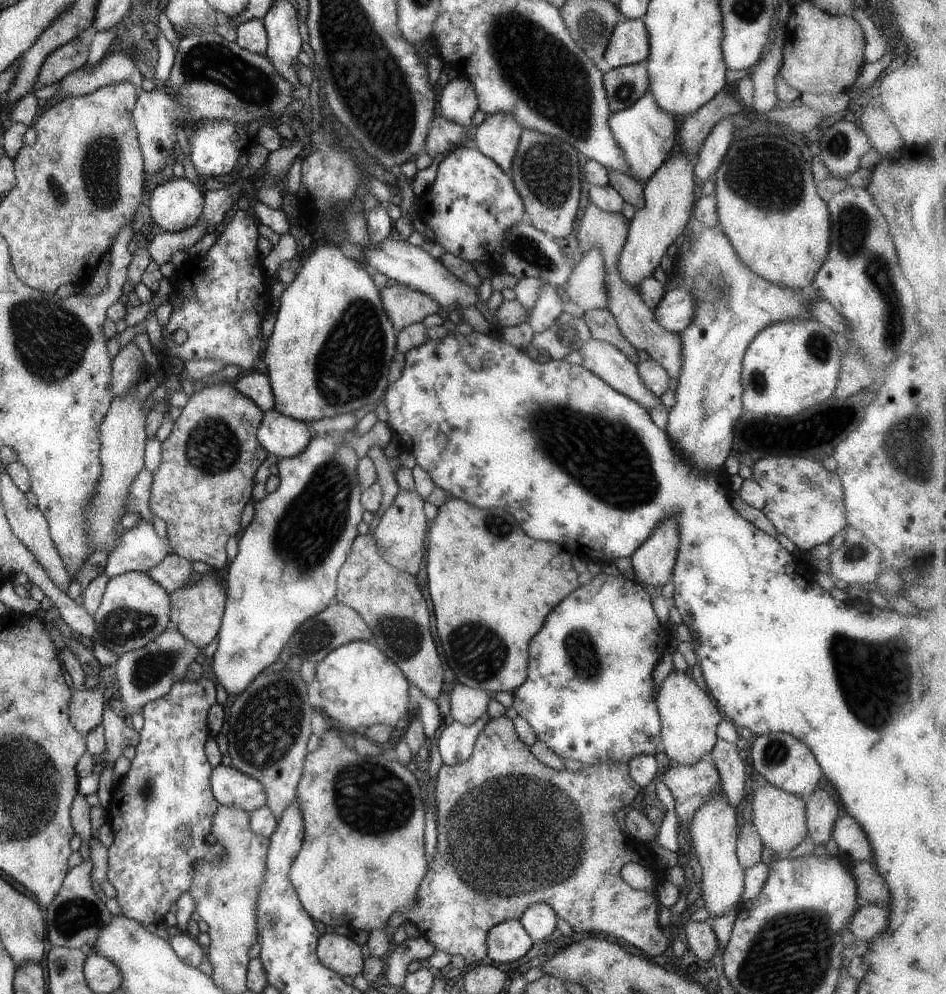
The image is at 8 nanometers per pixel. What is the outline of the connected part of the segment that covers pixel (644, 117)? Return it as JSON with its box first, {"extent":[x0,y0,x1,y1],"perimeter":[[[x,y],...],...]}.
{"extent":[608,89,679,186],"perimeter":[[[648,89],[648,92],[629,108],[612,113],[608,120],[608,126],[610,126],[618,146],[622,148],[622,154],[624,154],[628,166],[630,166],[630,177],[644,186],[671,155],[679,122],[672,118],[668,112],[662,111],[662,108],[656,104],[652,92]]]}

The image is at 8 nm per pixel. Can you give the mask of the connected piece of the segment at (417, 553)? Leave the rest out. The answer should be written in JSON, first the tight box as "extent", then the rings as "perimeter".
{"extent":[372,490,429,576],"perimeter":[[[400,490],[396,500],[392,502],[392,506],[384,512],[384,515],[376,519],[372,527],[374,540],[378,545],[380,556],[396,570],[416,576],[419,572],[420,564],[424,556],[427,541],[426,535],[429,530],[426,514],[424,514],[423,505],[425,500],[420,498],[415,490],[406,492]]]}

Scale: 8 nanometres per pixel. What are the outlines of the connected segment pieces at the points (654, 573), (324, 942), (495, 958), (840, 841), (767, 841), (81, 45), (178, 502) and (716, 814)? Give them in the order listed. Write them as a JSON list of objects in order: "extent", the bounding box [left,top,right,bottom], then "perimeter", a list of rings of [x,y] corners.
[{"extent":[630,516,680,586],"perimeter":[[[674,516],[658,522],[652,534],[646,538],[630,562],[634,567],[638,582],[644,586],[662,586],[672,579],[678,548],[680,548],[680,528]]]},{"extent":[316,933,365,977],"perimeter":[[[336,933],[322,934],[316,946],[318,960],[326,968],[343,976],[356,977],[363,973],[365,962],[361,946],[352,939]]]},{"extent":[486,920,534,963],"perimeter":[[[508,920],[488,932],[486,944],[492,962],[511,963],[526,955],[534,941],[519,920]]]},{"extent":[832,816,874,864],"perimeter":[[[840,816],[836,820],[832,832],[840,853],[845,854],[854,862],[871,862],[874,864],[874,850],[870,846],[868,836],[854,818]]]},{"extent":[752,782,809,856],"perimeter":[[[767,782],[754,789],[752,823],[756,833],[760,836],[763,847],[774,850],[777,856],[785,856],[809,836],[805,800]]]},{"extent":[33,39,90,93],"perimeter":[[[80,39],[70,40],[64,46],[58,46],[54,52],[46,56],[46,62],[38,70],[38,80],[34,84],[33,93],[44,86],[59,82],[70,72],[86,66],[90,46]]]},{"extent":[150,381,269,572],"perimeter":[[[233,381],[206,386],[200,392],[193,393],[183,409],[172,433],[161,443],[162,462],[153,474],[150,509],[156,518],[166,524],[173,553],[191,563],[206,563],[219,572],[229,565],[227,542],[239,536],[243,510],[253,500],[255,475],[269,455],[256,437],[264,413],[235,388]]]},{"extent":[690,792,745,922],"perimeter":[[[723,792],[714,794],[708,802],[704,802],[698,812],[694,812],[690,820],[690,837],[693,853],[698,856],[702,868],[702,890],[700,897],[704,900],[711,922],[723,916],[728,910],[738,908],[744,892],[745,869],[742,868],[736,854],[738,837],[738,820],[736,807],[728,804]]]}]

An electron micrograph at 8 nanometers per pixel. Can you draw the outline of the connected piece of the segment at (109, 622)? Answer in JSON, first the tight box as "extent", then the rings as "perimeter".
{"extent":[92,571,170,657],"perimeter":[[[131,571],[108,580],[100,607],[92,615],[98,642],[118,657],[144,648],[167,630],[170,622],[170,598],[160,584],[144,572]]]}

